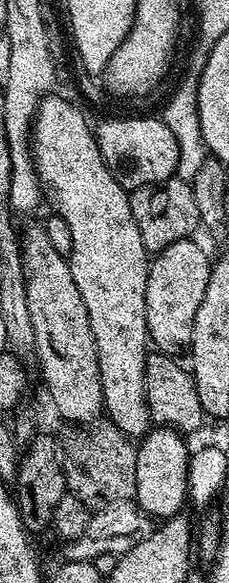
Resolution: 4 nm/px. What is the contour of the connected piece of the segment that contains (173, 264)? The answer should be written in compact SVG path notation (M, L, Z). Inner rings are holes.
M193 238L168 245L157 252L149 262L146 283L146 321L149 340L163 354L176 355L189 348L193 333L193 317L206 291L211 271L211 258Z

